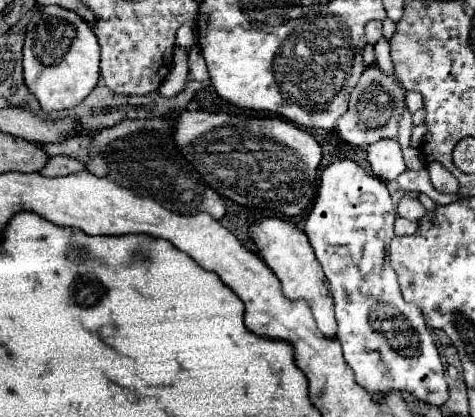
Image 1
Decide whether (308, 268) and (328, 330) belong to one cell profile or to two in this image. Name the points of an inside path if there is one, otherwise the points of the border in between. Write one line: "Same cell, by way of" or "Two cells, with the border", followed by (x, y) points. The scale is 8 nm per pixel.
Same cell, by way of (317, 299)

